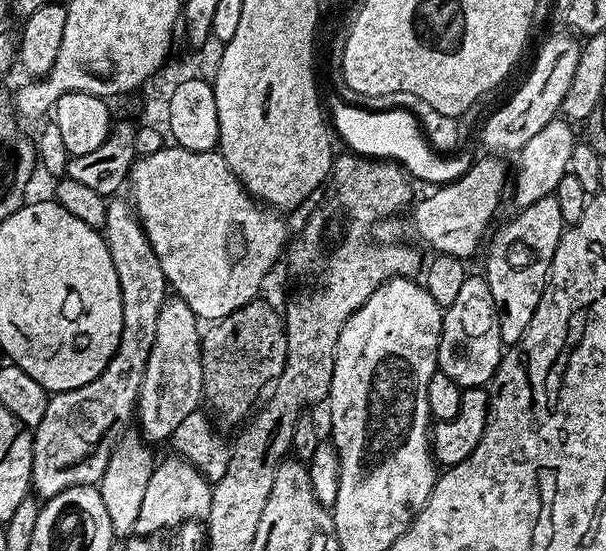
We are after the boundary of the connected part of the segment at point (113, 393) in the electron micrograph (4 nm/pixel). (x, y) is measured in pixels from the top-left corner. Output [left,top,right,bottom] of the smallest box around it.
[31,202,167,500]

